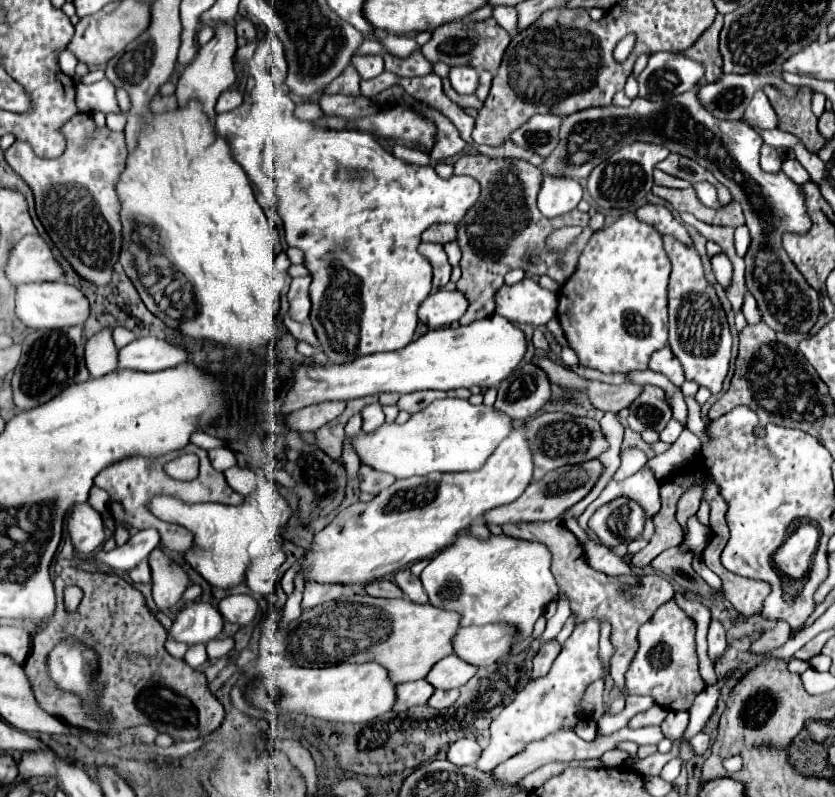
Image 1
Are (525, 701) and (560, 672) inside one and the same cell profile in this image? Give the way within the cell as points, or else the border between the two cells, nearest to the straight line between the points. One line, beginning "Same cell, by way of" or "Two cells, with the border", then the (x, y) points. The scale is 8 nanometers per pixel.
Same cell, by way of (541, 686)

